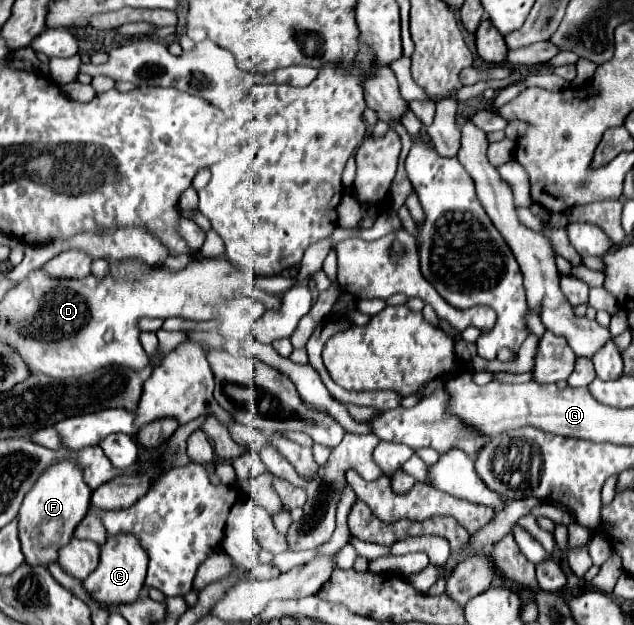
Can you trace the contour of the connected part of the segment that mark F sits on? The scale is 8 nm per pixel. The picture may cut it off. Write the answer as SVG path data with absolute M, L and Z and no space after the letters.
M60 459L40 473L34 487L26 493L18 513L20 543L26 563L46 567L48 563L56 561L58 549L72 539L74 527L86 515L90 507L90 495L92 489L84 481L84 471L72 459Z

